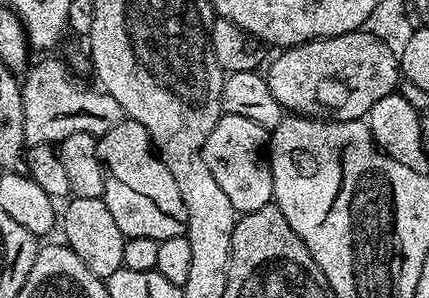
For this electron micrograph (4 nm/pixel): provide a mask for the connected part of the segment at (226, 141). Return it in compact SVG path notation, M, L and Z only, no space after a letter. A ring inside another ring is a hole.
M239 114L221 115L219 122L215 122L215 130L211 130L211 134L207 134L203 155L207 162L207 170L211 170L211 178L215 178L215 182L219 182L223 194L227 194L231 206L239 214L259 210L259 206L270 204L273 198L273 179L267 155L267 130L263 126L259 126L259 122L251 122L251 118L239 118Z

